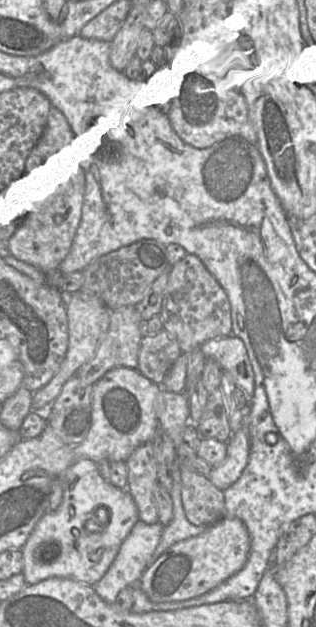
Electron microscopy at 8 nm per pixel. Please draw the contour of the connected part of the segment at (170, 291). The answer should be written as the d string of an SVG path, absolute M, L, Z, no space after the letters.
M195 254L185 256L169 266L168 282L160 313L163 330L178 343L182 353L189 353L204 342L231 335L231 306L217 280Z

